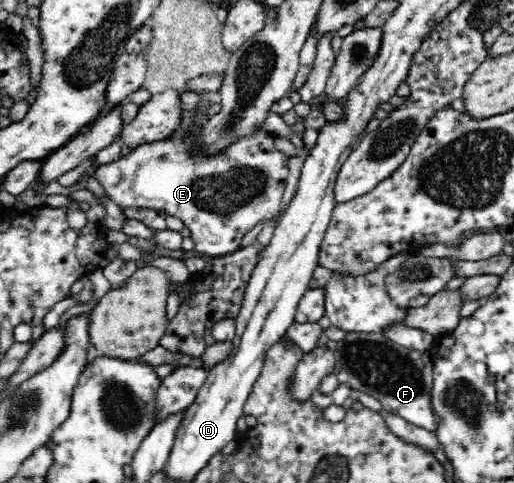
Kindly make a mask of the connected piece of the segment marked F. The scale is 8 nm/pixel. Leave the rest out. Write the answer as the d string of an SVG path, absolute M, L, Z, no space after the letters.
M350 331L344 335L344 339L337 342L334 351L334 371L322 378L317 391L331 395L332 391L340 383L348 383L351 389L364 391L380 401L382 407L388 412L398 415L414 425L434 431L437 417L434 408L430 404L430 389L433 381L433 368L431 367L430 353L428 350L414 351L386 338L380 333L366 333L364 331Z

